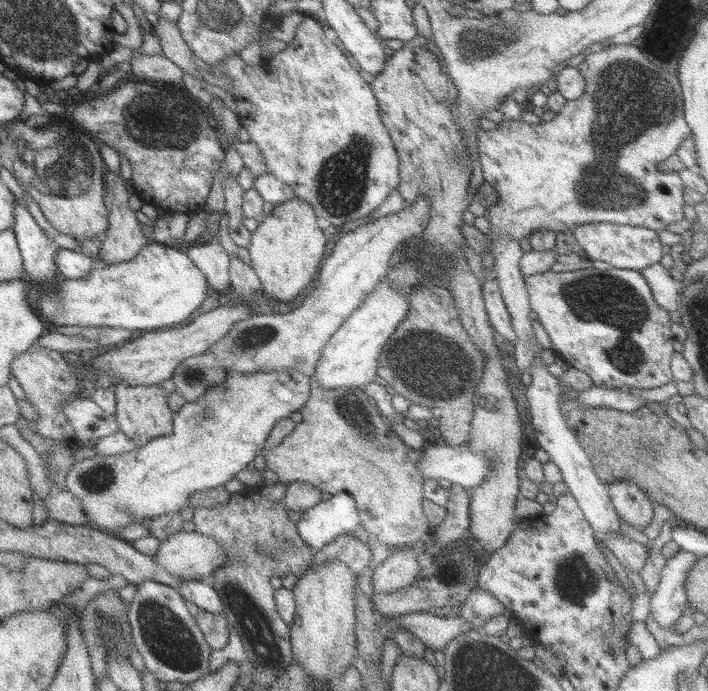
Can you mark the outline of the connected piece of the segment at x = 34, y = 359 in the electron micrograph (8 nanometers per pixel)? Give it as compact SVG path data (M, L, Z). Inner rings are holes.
M33 343L28 349L14 356L10 362L10 372L21 385L25 393L25 400L33 406L37 412L37 419L32 420L35 424L35 434L43 439L51 439L63 442L63 437L74 436L71 425L62 415L60 404L71 399L87 397L83 389L77 384L77 379L69 373L67 362L59 356L60 353Z

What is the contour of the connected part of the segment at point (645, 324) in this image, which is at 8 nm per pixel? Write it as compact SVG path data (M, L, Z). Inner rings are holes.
M594 267L583 270L555 273L543 271L524 278L524 289L529 300L529 309L535 312L537 321L544 328L550 349L563 362L587 374L593 386L613 389L626 386L647 390L674 380L669 370L669 358L673 352L669 316L651 298L640 271L610 267L600 271Z

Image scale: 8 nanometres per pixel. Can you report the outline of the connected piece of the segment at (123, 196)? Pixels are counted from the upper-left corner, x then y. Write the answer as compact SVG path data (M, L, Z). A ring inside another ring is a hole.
M106 170L104 177L104 205L106 208L107 226L102 232L98 251L97 265L109 266L110 264L117 264L118 262L125 262L135 258L135 255L149 243L149 239L146 239L141 229L139 229L139 222L135 219L135 211L129 209L127 206L127 198L129 196L129 186L123 179L117 174Z

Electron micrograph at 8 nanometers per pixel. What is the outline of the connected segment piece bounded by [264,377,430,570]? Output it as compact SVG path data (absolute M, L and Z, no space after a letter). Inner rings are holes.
M313 377L309 379L307 400L298 410L301 421L295 423L293 430L264 455L264 468L277 475L279 484L302 482L314 486L321 493L321 501L335 494L349 494L355 502L358 525L367 533L367 546L371 550L368 569L373 570L387 558L391 550L414 544L420 536L430 532L421 506L424 480L416 471L416 463L405 455L406 446L376 411L373 400L369 400L362 389L322 389Z

